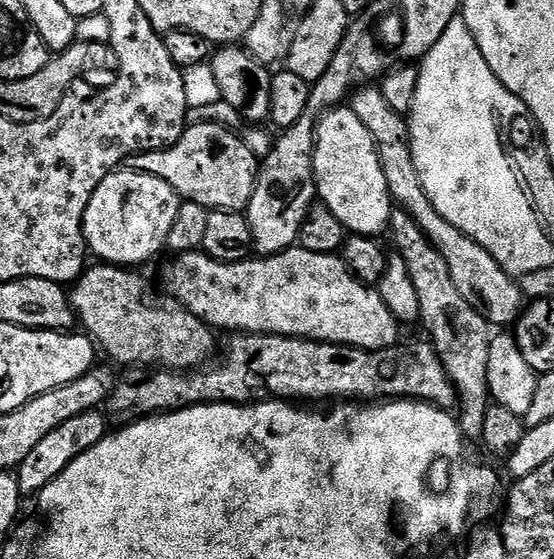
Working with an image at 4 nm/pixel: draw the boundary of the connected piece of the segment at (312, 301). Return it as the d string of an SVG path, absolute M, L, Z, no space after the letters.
M293 246L276 256L249 258L233 264L215 260L203 250L181 252L175 259L172 273L168 276L171 299L213 330L225 328L225 333L228 334L273 332L331 344L349 344L366 350L393 348L401 339L401 325L394 314L390 314L386 302L382 302L379 291L356 279L339 255L314 254L305 248Z

